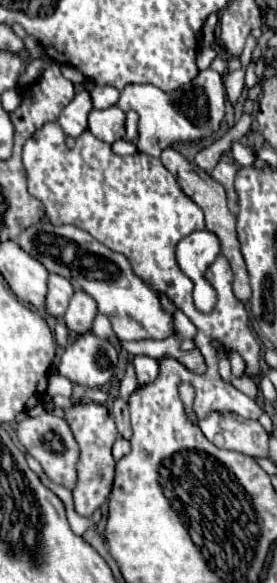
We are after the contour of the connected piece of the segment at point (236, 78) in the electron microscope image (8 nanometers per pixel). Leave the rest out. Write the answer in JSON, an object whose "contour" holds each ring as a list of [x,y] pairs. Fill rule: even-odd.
{"contour":[[[224,70],[222,80],[226,88],[226,98],[234,106],[244,92],[244,70]]]}

